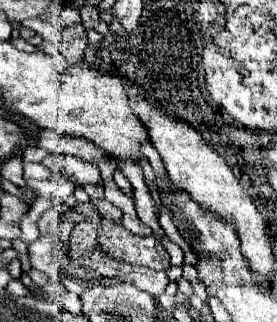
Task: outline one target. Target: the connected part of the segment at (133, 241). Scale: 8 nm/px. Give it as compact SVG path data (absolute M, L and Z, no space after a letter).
M101 218L99 244L105 252L117 260L147 266L153 270L169 268L169 254L155 236L135 236L121 220Z

